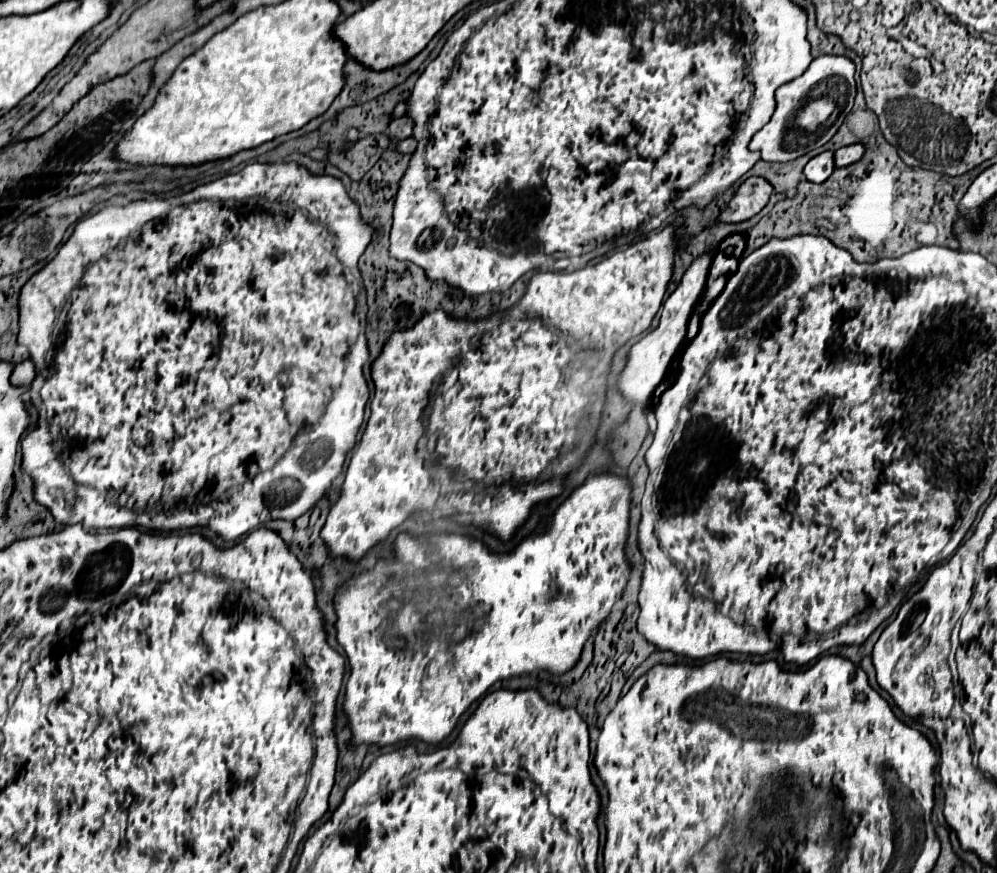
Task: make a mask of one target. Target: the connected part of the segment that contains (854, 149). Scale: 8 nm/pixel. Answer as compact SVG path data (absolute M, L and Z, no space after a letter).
M852 144L846 148L840 148L834 152L834 168L842 168L842 166L850 166L854 162L858 162L862 158L862 144Z

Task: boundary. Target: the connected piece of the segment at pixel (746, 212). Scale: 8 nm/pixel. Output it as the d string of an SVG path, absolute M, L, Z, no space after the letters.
M752 176L740 184L732 200L726 204L726 208L718 214L714 222L738 224L750 220L768 204L770 194L772 194L772 186L764 178Z

